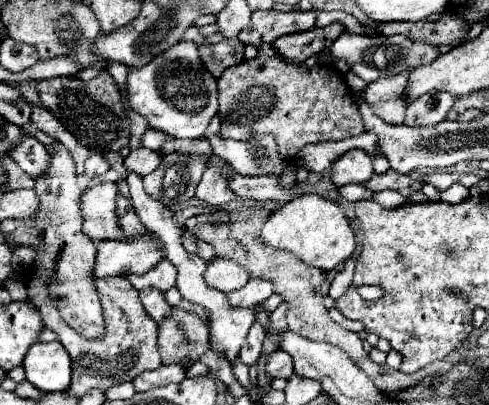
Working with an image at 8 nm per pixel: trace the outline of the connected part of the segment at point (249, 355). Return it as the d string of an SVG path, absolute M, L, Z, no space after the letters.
M255 323L255 325L249 329L249 335L247 335L247 339L245 339L243 347L241 347L241 353L239 353L239 357L241 357L241 361L243 361L245 365L257 363L257 359L259 359L259 355L261 355L263 337L265 337L263 327L261 327L259 323Z

